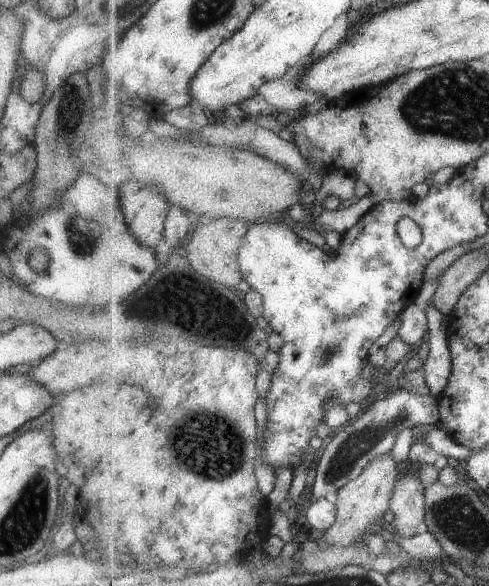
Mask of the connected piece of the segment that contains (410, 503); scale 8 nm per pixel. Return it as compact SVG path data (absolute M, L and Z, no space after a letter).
M414 466L404 476L400 476L392 499L392 510L395 515L394 523L402 537L412 538L420 532L420 524L427 522L426 486L419 477L417 467Z

